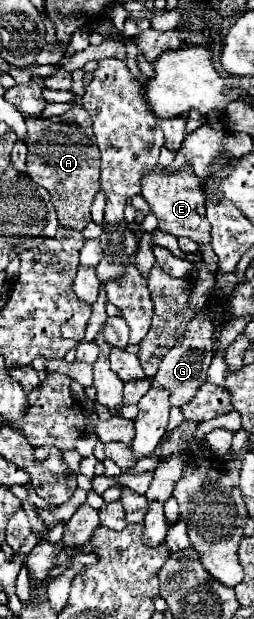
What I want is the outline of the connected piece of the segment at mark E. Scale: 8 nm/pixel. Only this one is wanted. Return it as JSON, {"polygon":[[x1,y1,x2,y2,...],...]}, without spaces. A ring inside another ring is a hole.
{"polygon":[[154,169,152,173,144,175,140,195,146,199,152,213,156,215,158,229,174,237,190,237,192,241,196,241,200,245,206,267,214,273,218,269,218,259,216,259,216,253,212,251,210,223,206,219,206,207,204,207,204,193,196,175,190,169,180,171,176,175,164,175,162,169]]}

